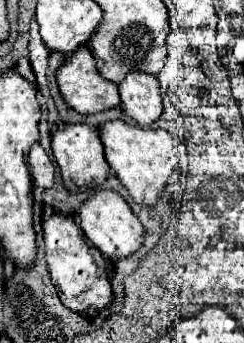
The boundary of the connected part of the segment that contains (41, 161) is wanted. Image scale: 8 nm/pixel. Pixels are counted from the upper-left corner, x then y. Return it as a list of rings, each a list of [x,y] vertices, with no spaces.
[[[35,143],[31,147],[31,153],[29,153],[27,161],[29,161],[29,171],[31,171],[31,177],[33,177],[33,183],[37,187],[49,189],[53,185],[55,167],[53,167],[49,155],[43,151],[43,147],[39,143]]]

